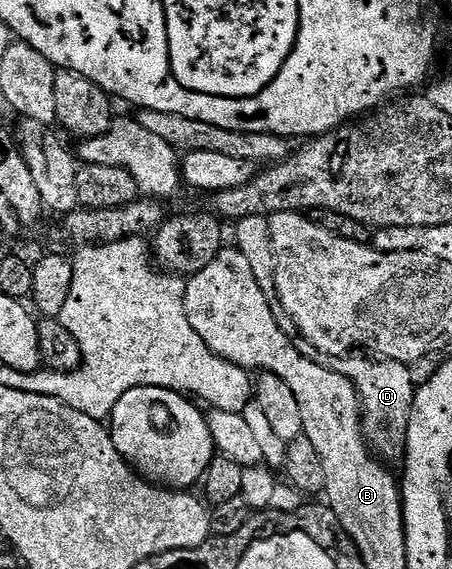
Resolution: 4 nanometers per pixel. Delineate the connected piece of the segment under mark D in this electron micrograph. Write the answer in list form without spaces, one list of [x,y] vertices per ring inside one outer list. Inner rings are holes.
[[[327,354],[323,361],[327,368],[353,381],[357,399],[361,402],[361,433],[364,434],[370,451],[386,464],[400,463],[405,456],[407,428],[415,393],[415,381],[413,382],[413,374],[409,371],[412,369],[404,362],[374,360],[369,356]]]

